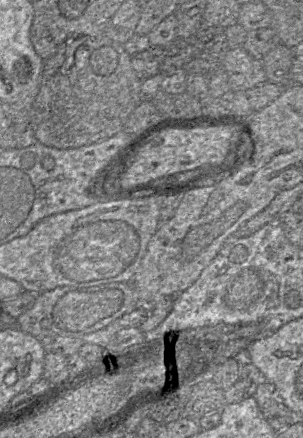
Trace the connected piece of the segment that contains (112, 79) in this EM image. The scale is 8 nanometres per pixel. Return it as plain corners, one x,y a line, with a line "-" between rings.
79,36
62,43
56,53
44,60
38,94
29,107
29,122
36,140
47,147
78,148
110,138
123,127
134,109
141,103
141,80
131,63
131,55
123,44
107,36

